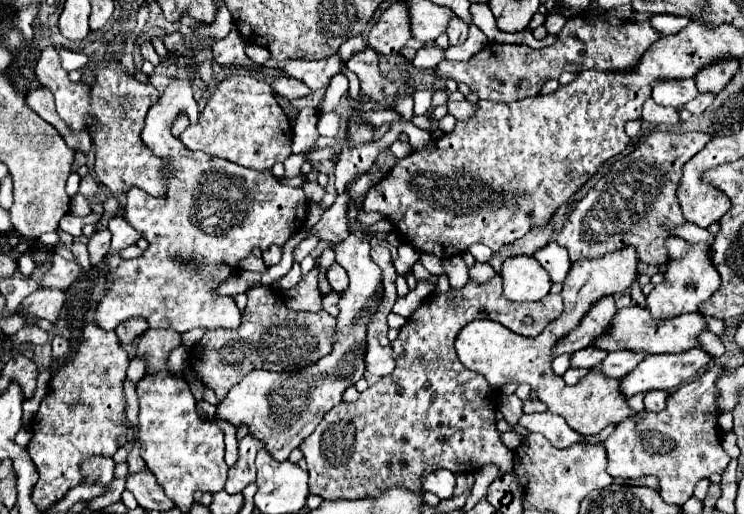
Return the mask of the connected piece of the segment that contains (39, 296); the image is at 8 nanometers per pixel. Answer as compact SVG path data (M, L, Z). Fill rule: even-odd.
M38 289L32 295L28 295L20 309L22 313L32 313L38 319L48 319L48 321L56 321L60 315L60 309L64 305L66 293L58 291L58 289Z

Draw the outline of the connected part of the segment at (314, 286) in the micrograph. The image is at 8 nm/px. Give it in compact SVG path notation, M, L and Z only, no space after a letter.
M312 269L310 275L296 287L284 293L284 305L290 311L318 313L322 309L322 295L318 291L318 271Z

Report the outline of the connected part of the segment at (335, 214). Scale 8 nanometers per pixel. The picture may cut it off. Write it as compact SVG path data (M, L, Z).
M350 179L350 181L346 183L344 193L338 193L338 195L336 195L334 205L322 215L322 219L318 221L318 225L312 227L312 229L306 229L306 235L318 235L320 239L330 241L332 245L338 245L338 243L342 243L342 239L346 239L346 235L348 235L346 203L350 203L348 185L350 185L352 181L354 181L354 179Z

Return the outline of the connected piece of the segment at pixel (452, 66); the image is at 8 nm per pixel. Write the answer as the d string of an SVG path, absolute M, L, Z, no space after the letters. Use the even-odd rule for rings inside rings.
M586 9L580 15L574 15L572 19L566 21L562 31L558 33L558 41L552 47L530 49L528 45L504 45L504 43L494 43L492 41L486 49L476 53L472 59L462 61L462 63L458 63L458 61L440 61L434 71L436 71L436 75L442 75L444 79L454 79L456 83L466 83L474 93L480 95L480 99L520 101L520 99L538 95L546 81L558 79L560 73L564 73L564 71L580 73L584 69L596 69L596 71L626 71L626 69L632 69L638 63L638 59L646 53L646 49L652 43L656 43L658 39L660 39L660 35L650 27L648 21L636 23L636 21L630 21L630 19L618 19L618 17L604 15L604 11ZM516 81L522 81L522 85L516 87Z

